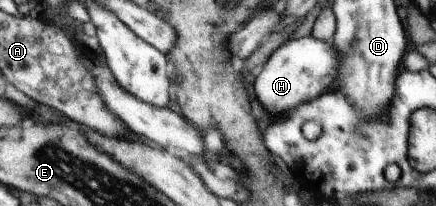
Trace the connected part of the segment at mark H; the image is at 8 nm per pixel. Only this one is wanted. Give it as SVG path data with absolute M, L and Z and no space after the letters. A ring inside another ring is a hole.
M306 36L284 42L275 50L255 79L254 91L270 115L284 114L313 102L333 87L336 75L335 48L325 41Z

